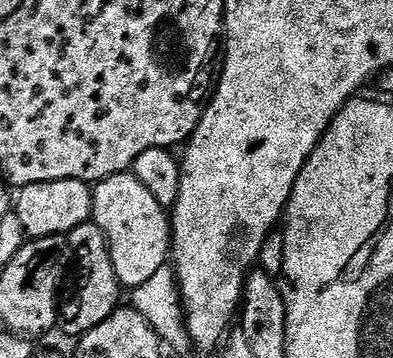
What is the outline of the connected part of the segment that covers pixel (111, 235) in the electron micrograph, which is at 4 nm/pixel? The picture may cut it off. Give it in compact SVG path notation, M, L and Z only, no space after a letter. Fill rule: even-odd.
M111 175L95 184L92 192L92 219L102 229L108 242L114 273L121 288L135 289L142 286L170 259L172 249L172 224L169 212L143 187L135 175Z

